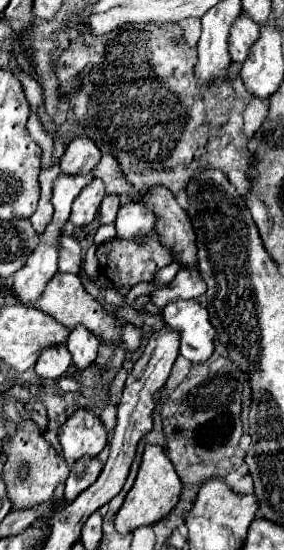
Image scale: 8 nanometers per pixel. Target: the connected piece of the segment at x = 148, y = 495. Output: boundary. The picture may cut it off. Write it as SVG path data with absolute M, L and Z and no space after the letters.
M147 445L145 453L143 453L143 463L141 463L137 479L135 479L135 485L127 493L123 507L117 513L117 517L115 517L117 531L119 533L131 533L137 527L153 525L153 523L161 521L177 505L179 493L181 493L181 481L179 481L179 477L175 473L173 463L165 455L165 449L163 447L155 447L155 445Z

